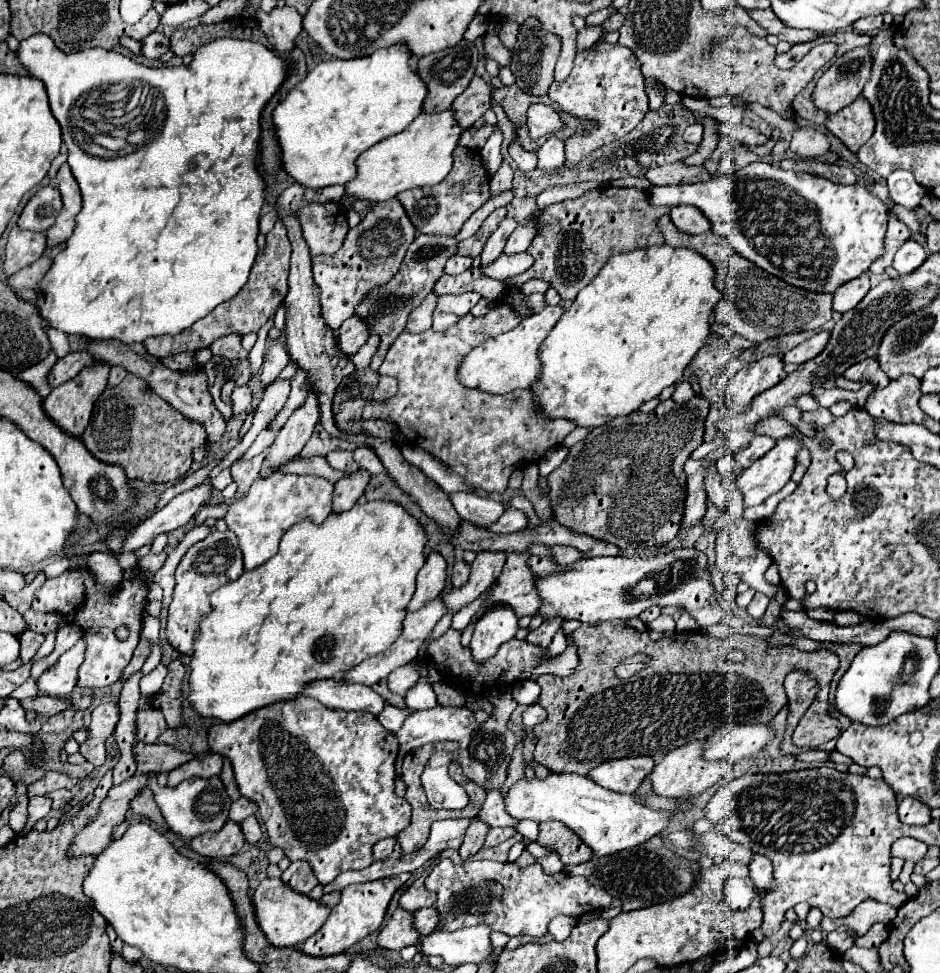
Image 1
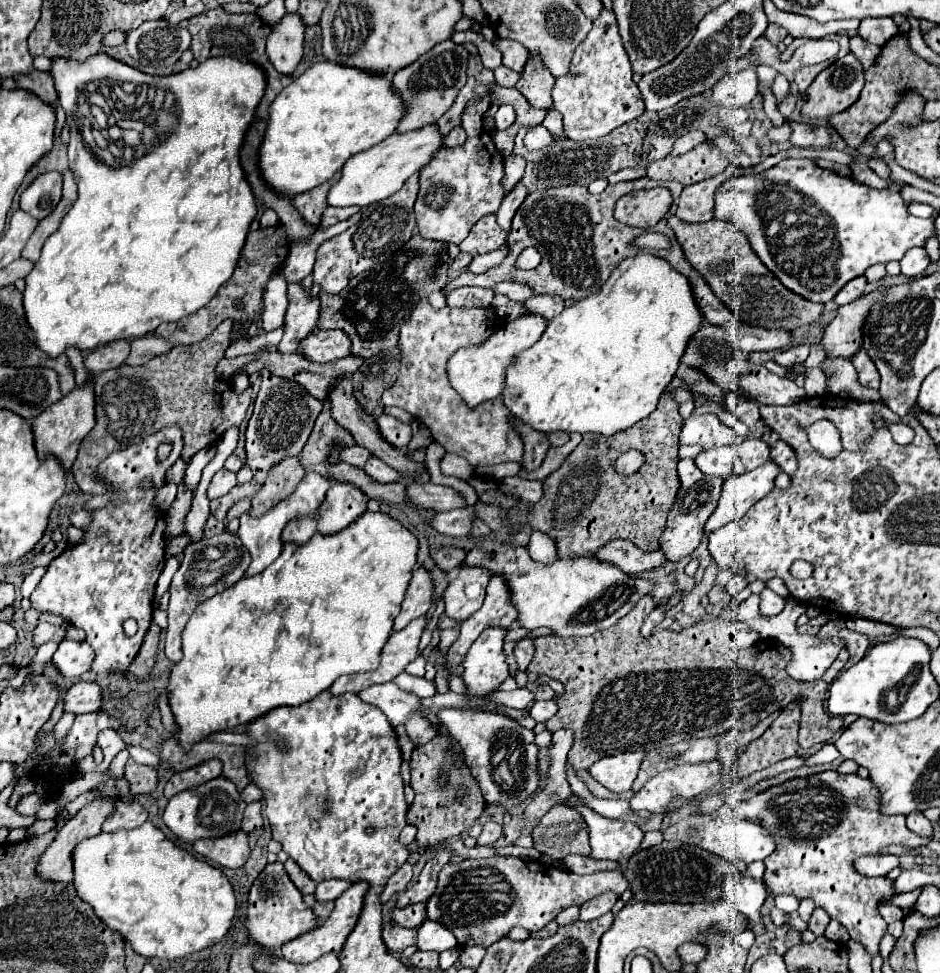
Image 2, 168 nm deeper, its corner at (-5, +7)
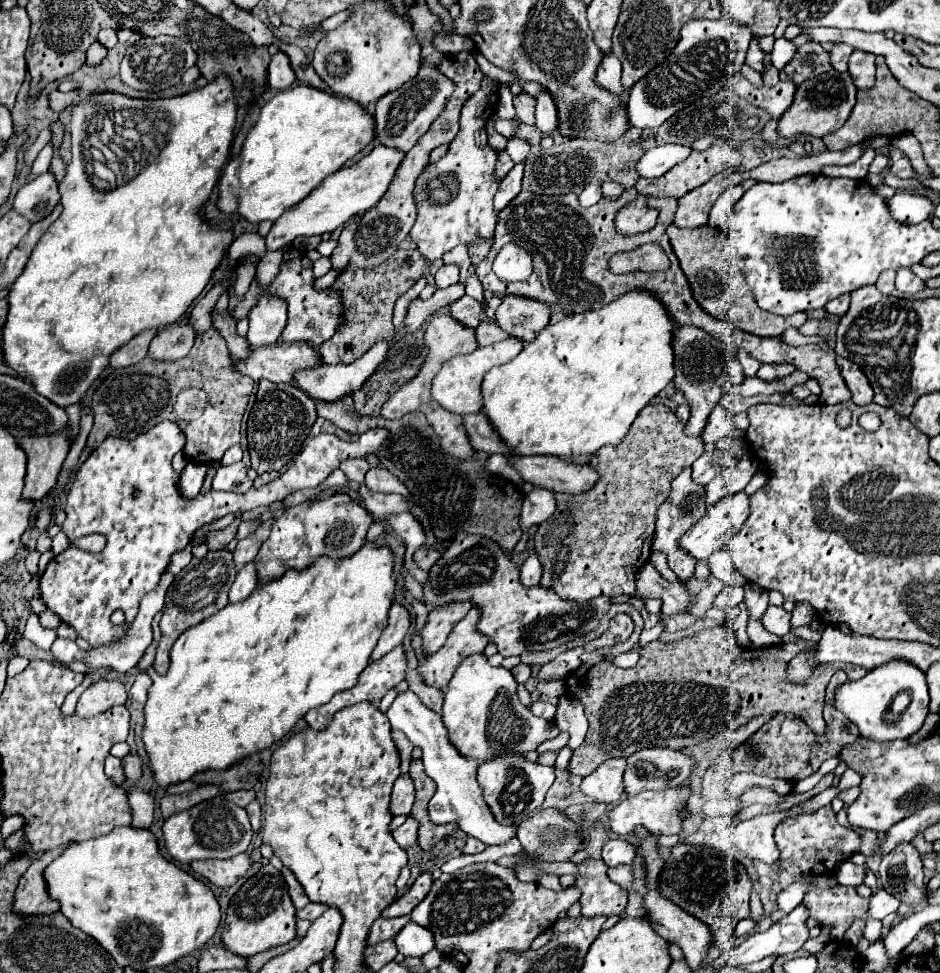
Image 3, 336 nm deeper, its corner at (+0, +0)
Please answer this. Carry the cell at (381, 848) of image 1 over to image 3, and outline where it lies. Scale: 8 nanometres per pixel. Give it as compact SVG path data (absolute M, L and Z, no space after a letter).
M408 816L406 822L398 830L392 832L392 836L406 850L406 848L410 848L416 842L416 830L418 830L418 820L414 820L412 816Z

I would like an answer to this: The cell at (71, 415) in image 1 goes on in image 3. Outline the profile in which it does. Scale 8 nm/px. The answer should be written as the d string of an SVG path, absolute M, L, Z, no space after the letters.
M66 428L52 438L22 438L20 448L26 452L26 478L24 478L24 500L38 502L56 484L62 462L68 454L70 442Z

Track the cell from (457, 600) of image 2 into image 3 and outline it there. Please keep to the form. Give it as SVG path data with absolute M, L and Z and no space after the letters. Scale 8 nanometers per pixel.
M444 606L444 610L432 610L428 614L426 626L420 630L422 654L432 656L434 652L438 652L452 628L464 618L464 614L468 614L470 608L472 606Z

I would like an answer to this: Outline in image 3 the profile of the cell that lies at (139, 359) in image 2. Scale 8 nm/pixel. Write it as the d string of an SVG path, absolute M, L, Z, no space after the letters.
M176 322L162 328L150 344L148 356L156 360L180 360L194 344L194 328L188 322Z

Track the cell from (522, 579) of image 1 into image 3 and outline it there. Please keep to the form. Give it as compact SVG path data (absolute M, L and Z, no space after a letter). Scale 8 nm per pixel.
M470 610L450 632L446 644L432 654L432 658L426 658L424 664L418 664L416 670L426 686L444 690L464 658L484 652L488 638L480 638L480 634L476 634L476 618L480 618L480 614Z

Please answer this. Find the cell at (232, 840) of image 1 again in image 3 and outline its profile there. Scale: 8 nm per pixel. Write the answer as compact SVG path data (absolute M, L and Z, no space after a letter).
M240 854L230 860L206 860L206 862L192 862L192 870L206 880L210 880L214 886L228 888L236 880L240 880L246 870L250 868L250 858L248 854Z

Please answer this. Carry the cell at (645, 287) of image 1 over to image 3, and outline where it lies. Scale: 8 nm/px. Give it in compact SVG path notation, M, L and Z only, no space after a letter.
M638 290L638 292L632 292L632 294L622 294L620 298L616 298L616 302L610 302L608 306L604 306L600 310L574 314L574 316L564 318L558 324L550 324L532 342L528 342L528 346L524 346L524 350L514 360L510 360L508 364L492 368L484 376L480 390L482 390L486 418L490 420L492 428L498 432L502 442L512 450L510 452L512 456L532 456L532 454L590 456L606 444L618 444L626 436L626 432L628 432L630 424L634 422L634 418L638 416L638 412L674 378L674 352L672 352L672 330L674 330L674 326L676 324L670 322L668 316L664 314L664 306L660 306L660 302L656 302L656 298L652 294L644 294L644 290Z

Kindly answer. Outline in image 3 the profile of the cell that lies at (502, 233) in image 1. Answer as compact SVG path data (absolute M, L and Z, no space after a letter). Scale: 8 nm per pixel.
M516 164L516 166L512 168L512 172L500 182L500 188L498 188L496 198L494 198L496 212L500 212L512 198L518 196L518 192L520 192L520 182L522 182L522 172L524 172L524 164Z

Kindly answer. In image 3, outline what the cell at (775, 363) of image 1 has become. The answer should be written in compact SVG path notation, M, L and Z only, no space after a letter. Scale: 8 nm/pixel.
M718 404L718 406L710 412L708 422L706 422L706 426L704 426L700 438L702 438L704 442L712 442L712 444L716 444L720 438L730 436L732 430L734 430L732 416Z

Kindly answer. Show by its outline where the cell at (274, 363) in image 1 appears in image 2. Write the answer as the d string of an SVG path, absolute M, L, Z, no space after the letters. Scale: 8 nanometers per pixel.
M301 283L289 285L289 307L285 313L285 335L279 345L279 353L295 353L301 339L305 339L319 319L319 299L309 299Z

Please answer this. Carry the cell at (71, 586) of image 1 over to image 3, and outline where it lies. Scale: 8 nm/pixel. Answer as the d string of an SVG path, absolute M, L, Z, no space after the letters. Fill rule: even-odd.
M164 420L134 440L106 438L76 472L64 508L66 522L62 524L66 536L106 536L106 548L98 554L90 554L70 544L62 554L54 556L46 572L40 576L42 600L48 610L56 612L62 622L72 626L92 644L92 648L114 642L138 614L142 596L158 586L172 554L184 550L198 528L212 524L226 514L244 514L258 506L270 506L294 490L316 488L340 466L340 462L376 454L386 438L388 432L384 428L368 430L354 442L344 442L332 434L320 434L306 444L294 464L280 474L280 478L262 488L250 488L244 494L206 492L198 498L180 494L180 474L172 468L174 454L184 448L184 432L176 422ZM114 610L124 612L124 624L116 626L110 622Z

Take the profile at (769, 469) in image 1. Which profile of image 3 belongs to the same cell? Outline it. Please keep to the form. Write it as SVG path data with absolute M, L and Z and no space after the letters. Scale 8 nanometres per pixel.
M744 492L724 498L724 502L708 506L706 516L678 540L678 546L696 560L708 560L710 554L724 548L726 542L740 530L748 514L750 502Z

